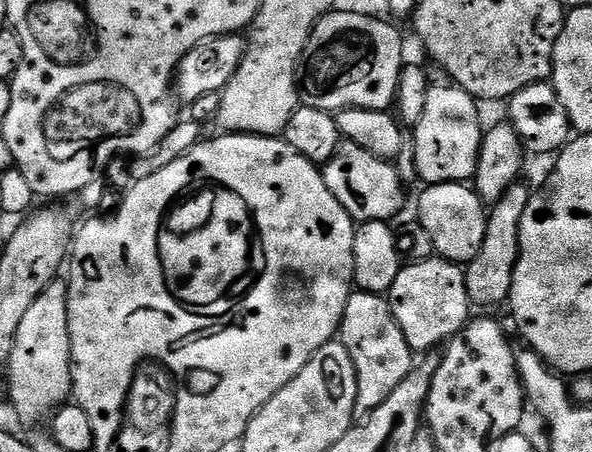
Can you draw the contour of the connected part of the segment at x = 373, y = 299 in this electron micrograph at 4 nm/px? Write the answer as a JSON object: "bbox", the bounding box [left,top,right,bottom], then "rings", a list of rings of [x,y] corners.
{"bbox":[340,290,415,416],"rings":[[[360,290],[351,293],[344,309],[340,341],[344,349],[348,349],[348,357],[352,357],[352,365],[356,369],[355,416],[367,415],[376,409],[376,405],[384,405],[384,401],[388,401],[390,394],[396,390],[396,385],[400,385],[400,381],[415,370],[415,352],[411,351],[404,333],[400,333],[400,325],[396,325],[396,317],[386,295]]]}

